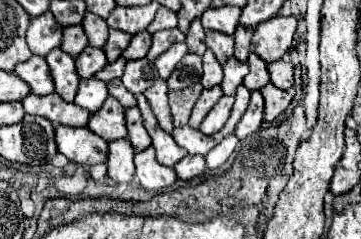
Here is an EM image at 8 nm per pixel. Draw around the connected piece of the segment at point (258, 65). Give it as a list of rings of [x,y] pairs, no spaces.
[[[250,54],[248,58],[248,66],[250,66],[250,72],[248,76],[244,78],[244,86],[248,90],[260,90],[262,86],[266,86],[270,82],[270,76],[268,76],[268,66],[262,58],[258,58],[256,54]]]

